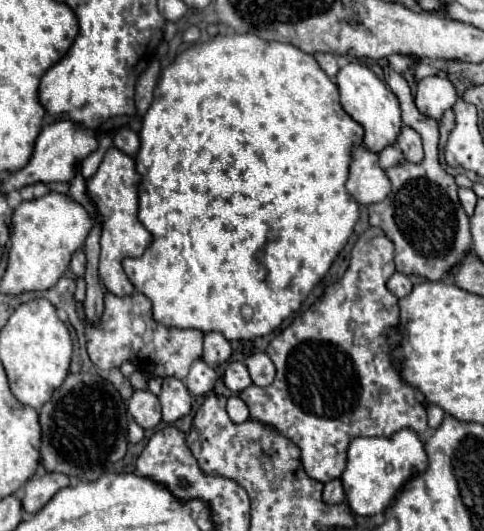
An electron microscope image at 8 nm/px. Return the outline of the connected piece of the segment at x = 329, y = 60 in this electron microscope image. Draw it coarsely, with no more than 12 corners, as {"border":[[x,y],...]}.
{"border":[[317,53],[315,59],[329,79],[337,77],[335,55]]}

